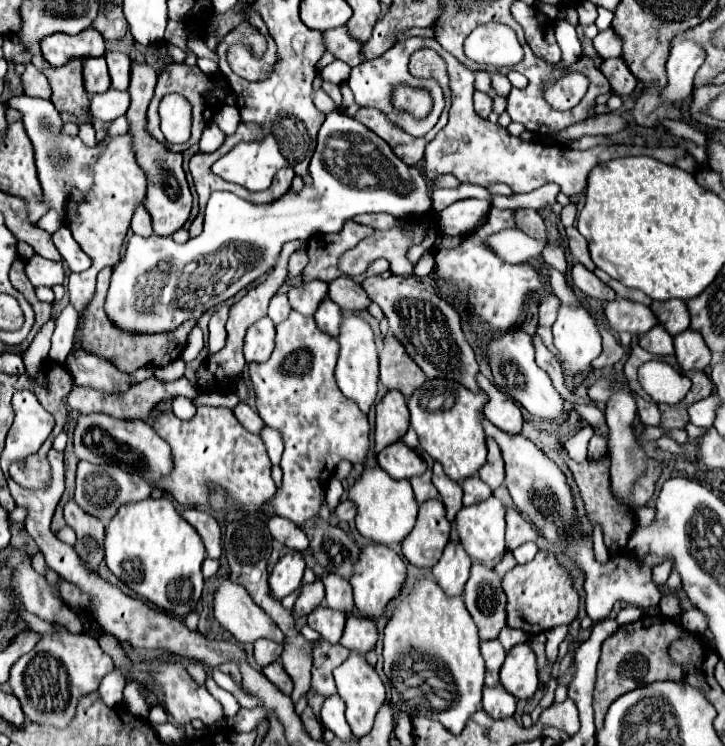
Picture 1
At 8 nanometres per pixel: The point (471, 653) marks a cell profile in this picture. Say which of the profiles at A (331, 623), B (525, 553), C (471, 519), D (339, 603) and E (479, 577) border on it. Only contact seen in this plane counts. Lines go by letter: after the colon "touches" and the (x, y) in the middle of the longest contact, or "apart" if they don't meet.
A: apart
B: apart
C: touches (465, 550)
D: apart
E: touches (465, 605)

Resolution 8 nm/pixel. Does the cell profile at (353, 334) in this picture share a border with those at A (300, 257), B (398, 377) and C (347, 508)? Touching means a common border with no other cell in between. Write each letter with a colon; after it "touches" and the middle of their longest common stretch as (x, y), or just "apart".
A: apart
B: touches (378, 364)
C: apart

